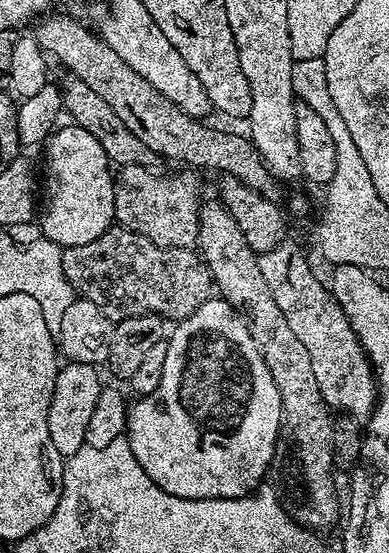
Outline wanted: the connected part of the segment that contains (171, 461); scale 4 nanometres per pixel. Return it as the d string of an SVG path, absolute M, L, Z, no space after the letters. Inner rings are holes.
M220 299L207 300L203 307L172 326L167 337L167 360L163 363L163 379L159 379L159 387L155 387L151 395L137 397L134 402L129 405L127 440L135 459L139 459L139 467L143 467L143 471L147 471L150 479L163 491L183 499L235 499L248 497L266 480L273 463L273 452L281 426L281 396L275 379L271 379L271 371L267 371L267 363L259 347L255 347L255 339L251 339L251 331L247 331L247 323L227 302Z

